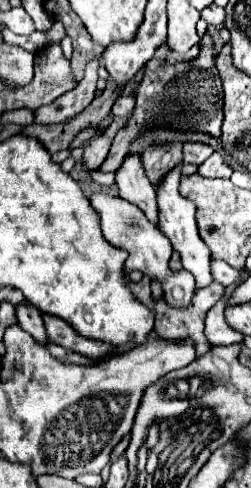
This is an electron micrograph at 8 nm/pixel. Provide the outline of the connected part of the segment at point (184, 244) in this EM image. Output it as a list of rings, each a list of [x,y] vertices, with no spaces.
[[[182,164],[174,166],[154,188],[156,188],[156,200],[158,200],[158,226],[160,230],[170,238],[174,250],[180,252],[182,256],[182,264],[188,272],[194,274],[196,278],[196,288],[204,288],[212,284],[212,276],[210,276],[210,250],[208,246],[202,242],[202,238],[198,236],[198,228],[196,228],[196,206],[192,204],[192,200],[184,198],[178,192],[180,186],[180,176],[182,176]]]

